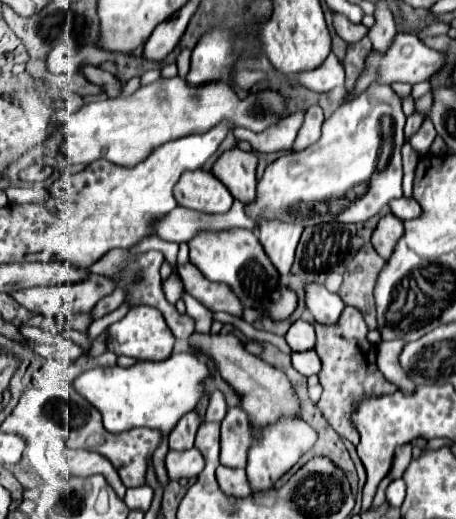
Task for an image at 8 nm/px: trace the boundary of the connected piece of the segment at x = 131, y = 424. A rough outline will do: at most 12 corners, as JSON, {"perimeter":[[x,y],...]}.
{"perimeter":[[197,355],[95,367],[75,389],[111,433],[169,433],[203,399],[209,367]]}

